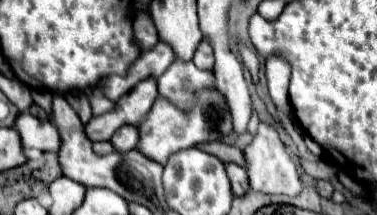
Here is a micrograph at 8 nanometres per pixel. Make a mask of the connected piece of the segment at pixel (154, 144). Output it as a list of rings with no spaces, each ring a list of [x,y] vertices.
[[[201,90],[197,92],[197,106],[191,112],[183,112],[175,108],[169,100],[157,98],[151,112],[147,114],[145,122],[139,124],[139,144],[137,150],[147,156],[149,160],[157,160],[159,164],[165,164],[169,154],[193,148],[197,144],[213,142],[219,136],[225,136],[233,132],[233,118],[225,104],[225,98],[217,90]]]

